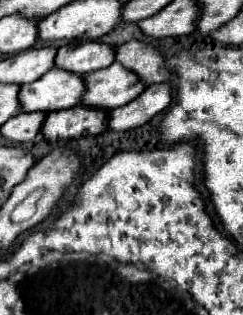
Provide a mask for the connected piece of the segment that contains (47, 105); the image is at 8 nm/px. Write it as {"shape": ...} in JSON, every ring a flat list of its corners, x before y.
{"shape":[[52,68,36,82,22,84,18,100,22,112,54,112,74,108,84,92,82,76]]}

